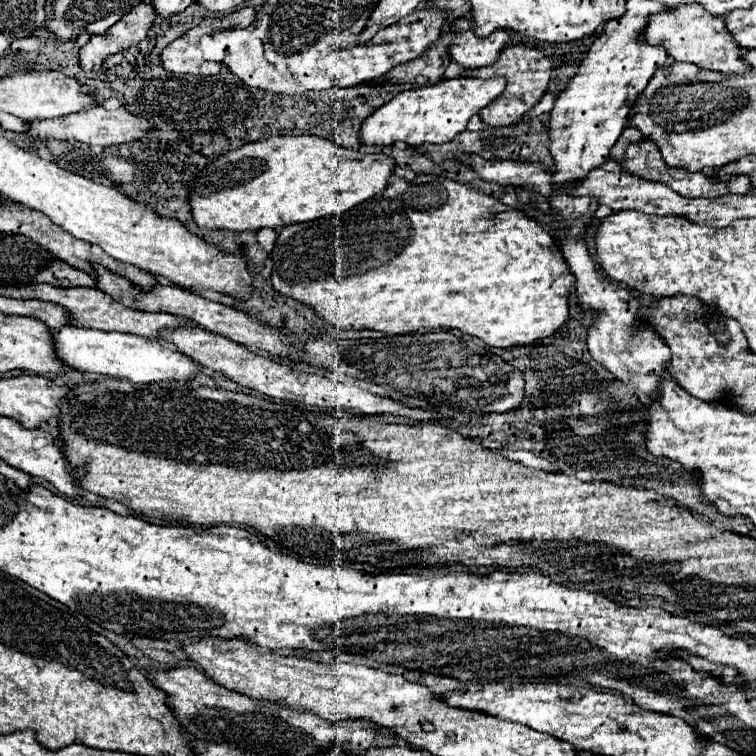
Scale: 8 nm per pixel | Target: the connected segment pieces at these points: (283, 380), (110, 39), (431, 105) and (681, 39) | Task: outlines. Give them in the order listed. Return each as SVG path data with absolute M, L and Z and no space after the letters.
M180 326L174 330L162 330L160 338L168 344L172 344L178 352L186 354L190 360L194 360L200 366L206 366L210 370L222 372L226 378L230 378L232 382L236 382L242 388L250 388L250 390L258 390L260 394L266 394L270 398L278 398L278 400L294 400L294 402L302 402L308 406L318 407L322 409L335 410L336 412L348 412L352 414L400 414L406 418L414 418L414 420L432 420L432 414L428 410L420 410L420 408L404 408L400 402L390 400L390 398L380 398L368 390L362 390L358 386L348 386L348 384L340 384L334 380L328 380L324 376L318 374L308 374L300 368L292 368L286 364L276 362L274 358L268 356L258 356L254 352L250 352L248 348L222 338L218 334L212 334L208 330L202 330L200 326Z
M138 4L122 16L106 34L102 36L92 36L78 52L80 66L88 72L100 66L108 56L118 54L128 50L130 46L138 44L140 40L146 38L152 22L156 20L152 4Z
M450 78L440 84L404 90L378 108L372 116L362 122L360 144L366 146L390 146L396 142L406 142L412 148L422 144L444 144L456 134L466 130L470 116L478 114L486 104L490 104L506 88L504 78L480 80L480 78Z
M680 4L672 10L650 16L644 40L652 46L664 46L666 54L676 62L688 62L704 70L722 74L744 74L750 70L750 66L742 60L742 48L732 40L730 32L724 26L724 20L708 14L700 4Z

